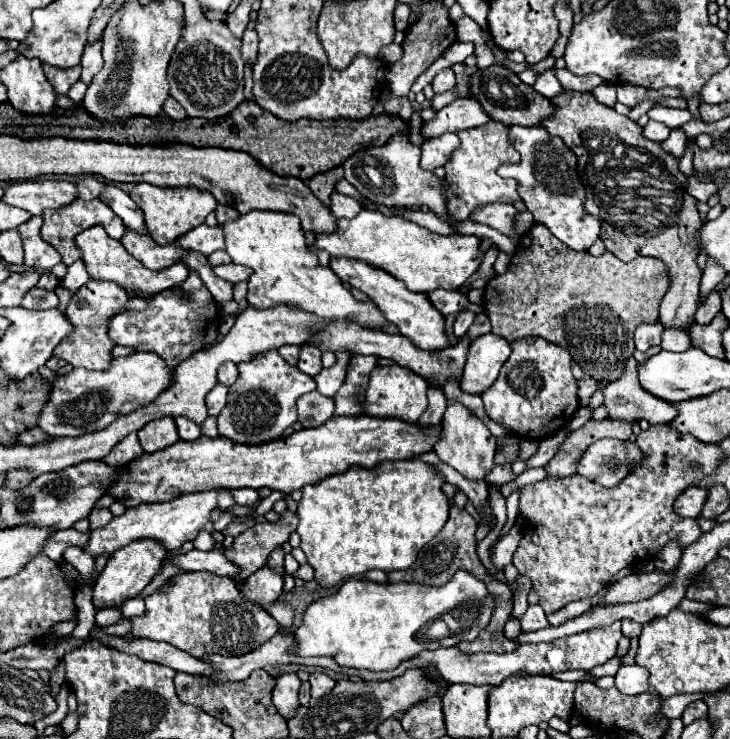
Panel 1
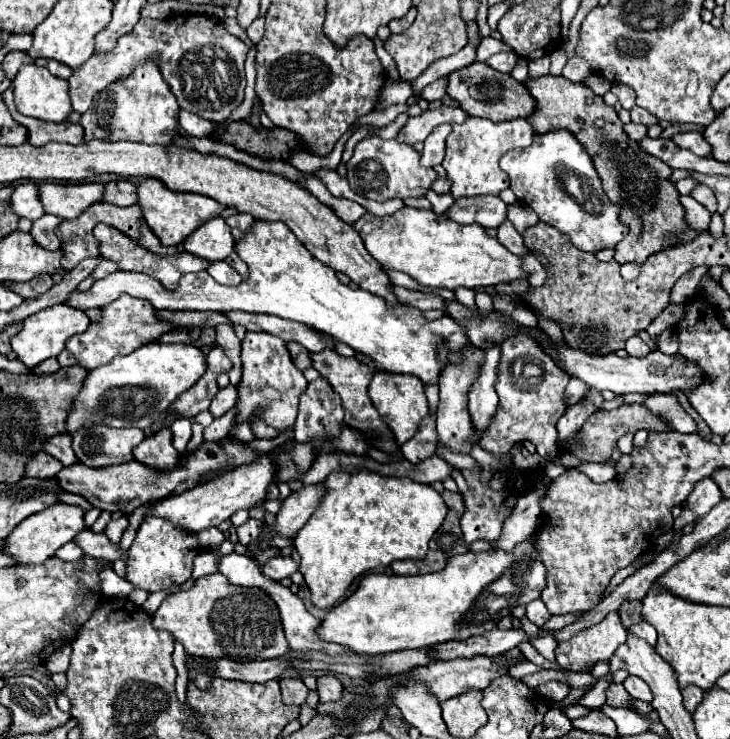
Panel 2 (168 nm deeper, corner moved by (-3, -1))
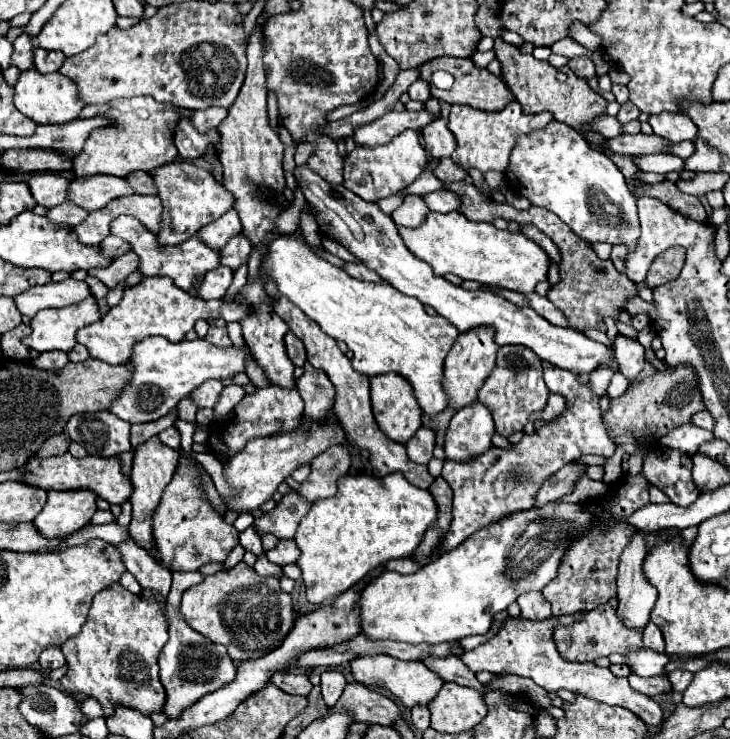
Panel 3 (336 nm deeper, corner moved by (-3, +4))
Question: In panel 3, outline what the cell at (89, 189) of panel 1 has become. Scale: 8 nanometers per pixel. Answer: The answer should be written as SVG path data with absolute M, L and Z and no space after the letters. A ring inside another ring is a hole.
M147 172L129 174L127 180L131 180L131 186L135 188L137 194L157 194L157 186L155 186L151 174L147 174Z

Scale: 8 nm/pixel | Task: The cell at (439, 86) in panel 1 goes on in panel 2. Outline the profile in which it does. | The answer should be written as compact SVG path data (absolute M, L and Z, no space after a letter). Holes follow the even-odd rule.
M441 77L441 79L437 79L435 83L427 85L427 87L421 91L421 97L427 99L427 101L435 101L435 99L441 99L445 93L447 93L447 77Z

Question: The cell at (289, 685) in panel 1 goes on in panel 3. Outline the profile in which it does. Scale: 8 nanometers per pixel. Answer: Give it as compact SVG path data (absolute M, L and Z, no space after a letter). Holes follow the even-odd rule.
M275 674L275 678L271 678L271 682L281 688L287 694L299 694L299 696L307 696L313 688L313 684L309 682L309 678L305 674Z

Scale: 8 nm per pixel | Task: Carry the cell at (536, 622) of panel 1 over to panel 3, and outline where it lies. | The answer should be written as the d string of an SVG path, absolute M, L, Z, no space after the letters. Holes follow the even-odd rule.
M527 592L517 598L517 604L521 606L521 614L525 618L545 620L551 616L551 604L543 598L541 592Z

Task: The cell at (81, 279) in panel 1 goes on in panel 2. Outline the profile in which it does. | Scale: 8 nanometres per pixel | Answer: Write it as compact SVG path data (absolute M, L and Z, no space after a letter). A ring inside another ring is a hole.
M101 259L101 261L99 261L99 265L93 269L91 277L93 277L95 281L99 281L99 279L107 277L107 275L109 275L109 273L113 273L113 271L119 271L119 267L115 267L115 263L111 263L111 261L107 261L107 259Z

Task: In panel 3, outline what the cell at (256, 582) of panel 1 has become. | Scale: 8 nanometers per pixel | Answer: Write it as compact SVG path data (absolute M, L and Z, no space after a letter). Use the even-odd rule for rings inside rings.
M279 540L273 550L265 552L265 556L269 558L269 562L277 566L285 566L285 564L293 564L299 558L299 548L293 540Z

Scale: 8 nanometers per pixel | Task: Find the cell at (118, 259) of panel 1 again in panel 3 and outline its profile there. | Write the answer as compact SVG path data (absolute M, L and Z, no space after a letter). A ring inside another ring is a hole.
M119 216L119 218L115 218L115 222L111 224L111 234L121 236L123 240L127 240L133 246L135 254L141 258L139 270L145 276L169 276L175 282L175 286L179 286L185 292L193 290L195 284L201 282L209 270L219 268L219 260L221 260L219 250L211 250L197 236L189 238L187 242L183 242L179 246L163 246L163 244L159 244L157 236L151 234L135 216Z

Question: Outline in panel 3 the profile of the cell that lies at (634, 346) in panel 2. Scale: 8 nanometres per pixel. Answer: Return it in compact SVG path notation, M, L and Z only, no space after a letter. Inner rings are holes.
M617 336L617 340L615 340L615 358L617 358L617 364L619 364L619 372L627 380L633 380L645 368L643 346L637 340Z

